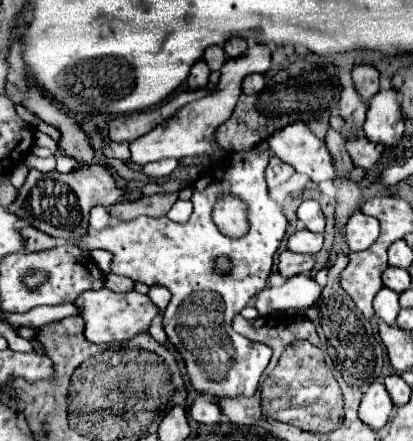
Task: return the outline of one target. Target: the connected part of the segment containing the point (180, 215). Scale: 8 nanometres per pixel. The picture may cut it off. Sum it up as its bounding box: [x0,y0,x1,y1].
[168,201,192,223]

